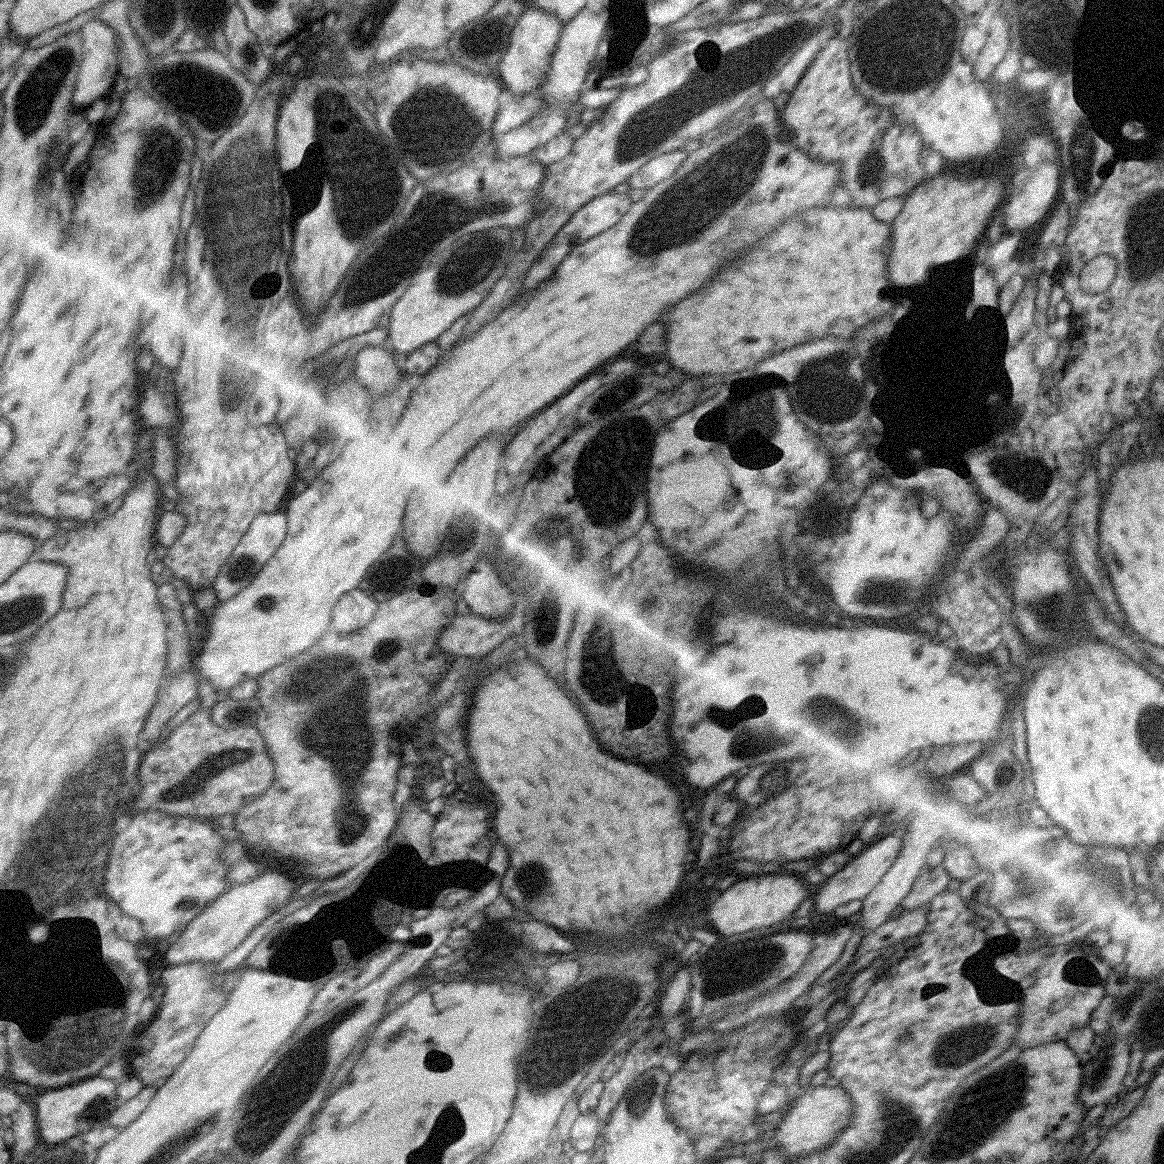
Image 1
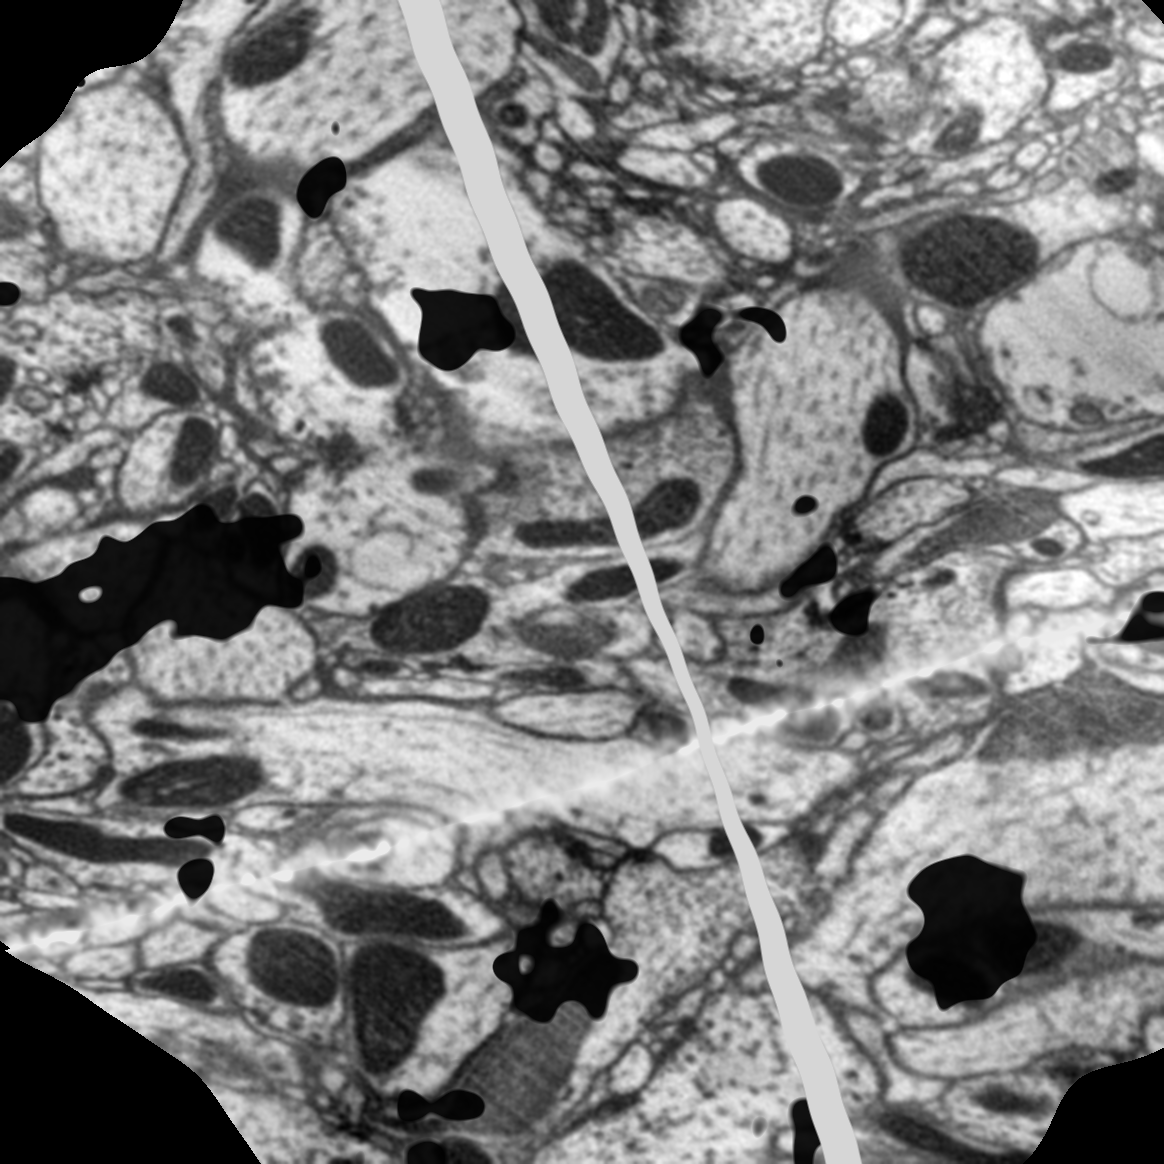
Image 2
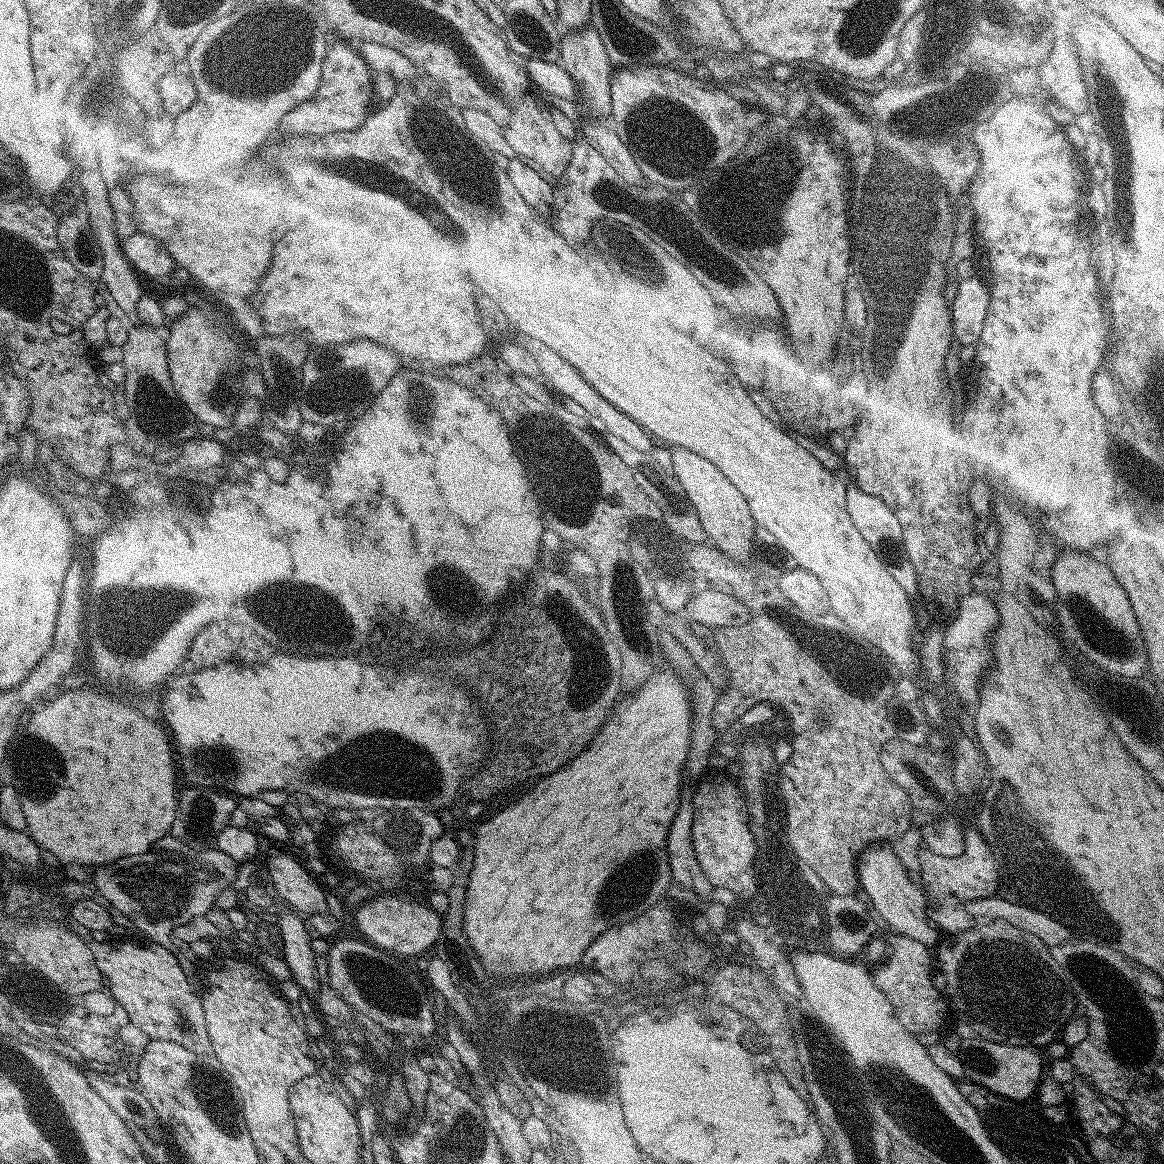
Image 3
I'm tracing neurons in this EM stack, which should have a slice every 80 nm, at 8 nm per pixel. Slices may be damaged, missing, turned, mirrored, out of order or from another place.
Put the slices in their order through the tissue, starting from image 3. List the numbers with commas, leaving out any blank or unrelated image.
3, 2, 1

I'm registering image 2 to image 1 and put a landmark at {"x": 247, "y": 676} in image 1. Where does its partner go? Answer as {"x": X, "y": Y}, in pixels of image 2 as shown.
{"x": 838, "y": 749}

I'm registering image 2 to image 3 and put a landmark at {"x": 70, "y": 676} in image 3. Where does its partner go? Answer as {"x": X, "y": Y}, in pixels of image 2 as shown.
{"x": 226, "y": 152}

